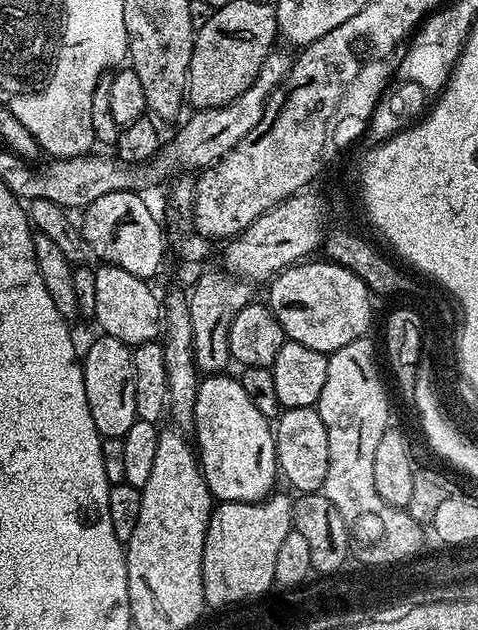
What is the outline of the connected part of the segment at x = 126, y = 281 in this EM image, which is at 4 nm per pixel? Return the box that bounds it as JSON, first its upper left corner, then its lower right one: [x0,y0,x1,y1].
[93,266,163,348]

